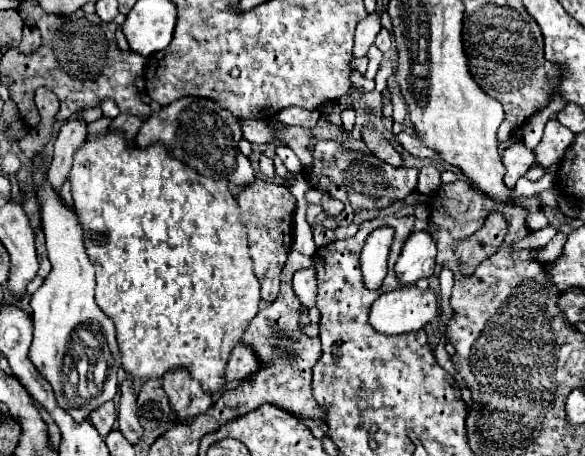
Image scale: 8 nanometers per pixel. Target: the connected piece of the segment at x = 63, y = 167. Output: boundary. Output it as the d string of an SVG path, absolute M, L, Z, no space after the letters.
M70 118L62 124L56 142L54 142L54 158L48 170L48 180L56 190L60 190L62 182L68 178L72 168L72 154L86 140L86 122L82 118Z

